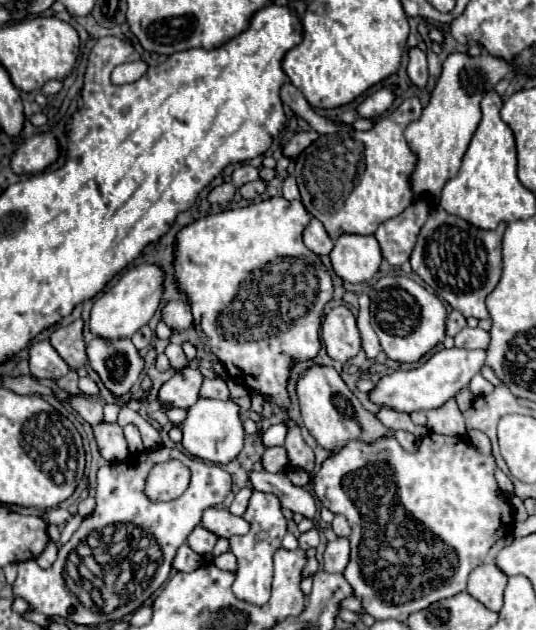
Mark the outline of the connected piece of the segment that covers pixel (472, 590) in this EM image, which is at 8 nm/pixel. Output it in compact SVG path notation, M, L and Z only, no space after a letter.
M481 564L469 574L467 592L479 600L485 608L499 612L503 606L503 590L507 584L507 576L495 568L495 564Z

